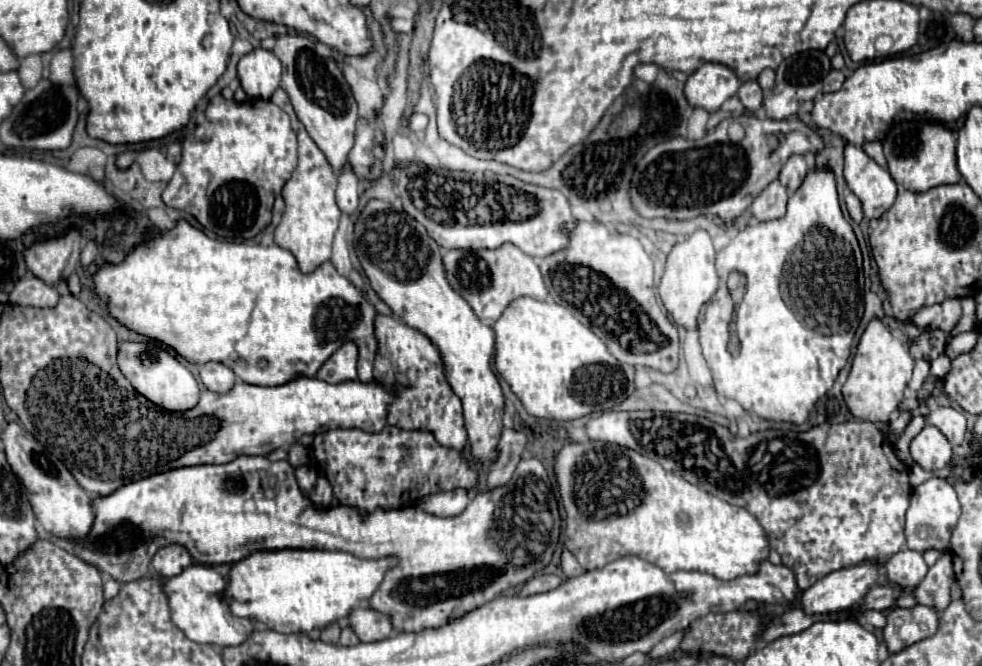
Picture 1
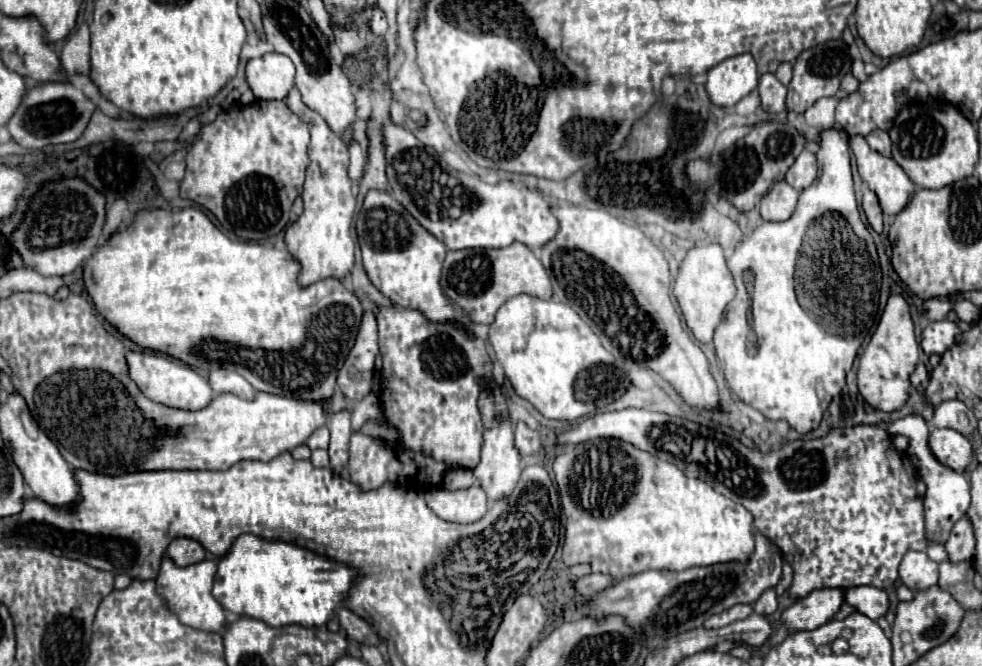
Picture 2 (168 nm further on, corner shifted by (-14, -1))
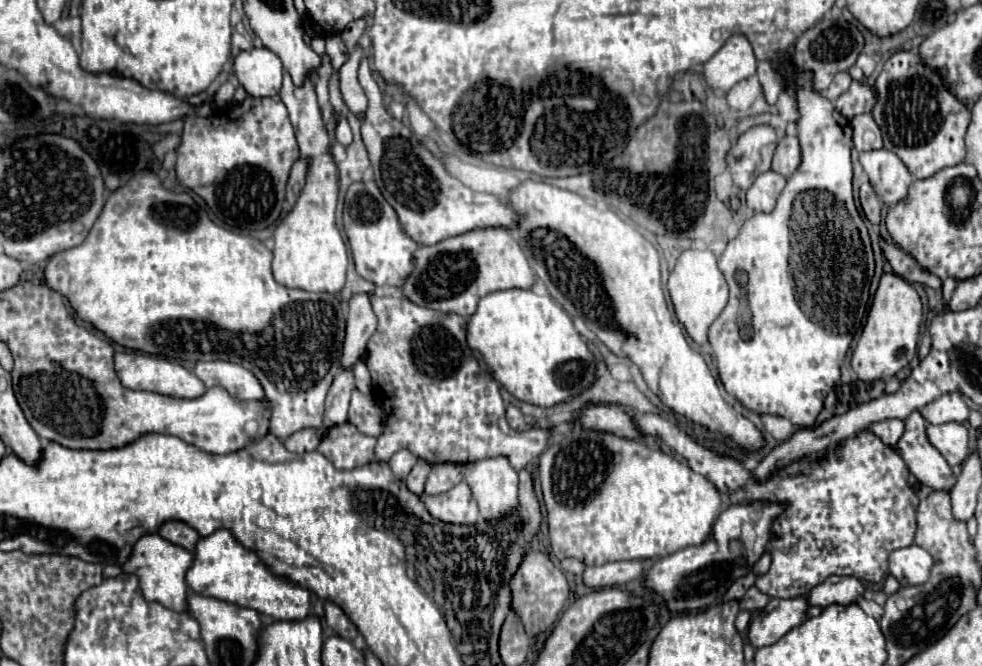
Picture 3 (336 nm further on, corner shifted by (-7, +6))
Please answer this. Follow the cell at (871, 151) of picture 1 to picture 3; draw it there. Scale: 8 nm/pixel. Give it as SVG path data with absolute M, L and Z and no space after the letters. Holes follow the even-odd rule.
M859 114L859 116L855 116L851 120L851 128L853 128L853 142L855 142L855 148L859 152L883 148L881 130L875 124L875 120L871 118L871 114Z

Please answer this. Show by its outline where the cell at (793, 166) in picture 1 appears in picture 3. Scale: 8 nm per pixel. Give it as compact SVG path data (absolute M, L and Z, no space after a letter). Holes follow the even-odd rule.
M795 136L781 138L777 144L777 150L775 150L775 156L773 156L771 170L781 172L787 178L797 170L799 164L801 164L801 150L799 150L797 138Z

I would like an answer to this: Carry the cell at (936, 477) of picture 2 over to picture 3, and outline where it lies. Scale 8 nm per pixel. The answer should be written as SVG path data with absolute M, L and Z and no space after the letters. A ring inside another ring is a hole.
M911 412L905 418L905 432L895 444L895 450L909 466L911 474L925 486L933 490L951 490L955 476L947 460L931 446L925 434L927 422L919 412Z

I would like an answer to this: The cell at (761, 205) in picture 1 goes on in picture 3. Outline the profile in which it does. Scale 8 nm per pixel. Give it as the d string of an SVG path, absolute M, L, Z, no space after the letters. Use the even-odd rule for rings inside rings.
M773 170L757 176L747 190L747 206L753 212L771 212L777 196L785 188L785 178Z

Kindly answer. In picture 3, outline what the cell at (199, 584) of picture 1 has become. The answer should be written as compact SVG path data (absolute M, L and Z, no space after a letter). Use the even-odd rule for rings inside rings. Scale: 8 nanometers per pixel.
M155 532L155 534L145 534L135 542L131 556L127 558L127 562L121 568L125 574L135 574L139 578L139 586L141 586L145 600L155 600L175 612L187 612L189 588L185 584L185 574L191 568L191 564L193 564L191 552L187 552L181 546L171 544L169 540L161 538Z

